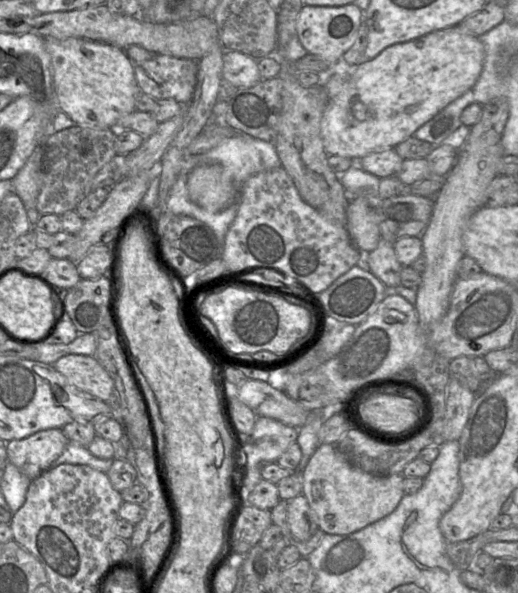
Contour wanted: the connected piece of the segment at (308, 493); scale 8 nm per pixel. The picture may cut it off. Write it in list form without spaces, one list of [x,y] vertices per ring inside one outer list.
[[[320,444],[302,474],[302,495],[316,514],[319,530],[325,534],[349,535],[391,514],[405,495],[404,475],[379,476],[355,465],[336,444]]]

